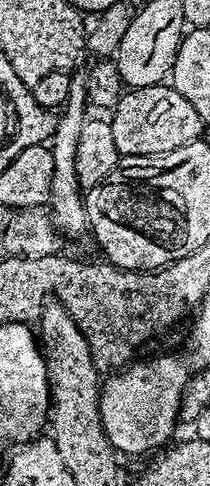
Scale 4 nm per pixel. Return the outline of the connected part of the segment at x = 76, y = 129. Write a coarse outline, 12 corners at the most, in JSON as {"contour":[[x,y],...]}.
{"contour":[[84,74],[53,131],[48,210],[62,236],[86,234],[75,151],[90,106]]}

